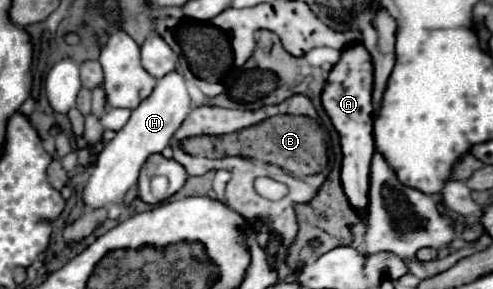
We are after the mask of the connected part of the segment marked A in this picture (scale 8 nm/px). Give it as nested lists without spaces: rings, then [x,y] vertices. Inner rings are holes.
[[[353,43],[341,51],[341,59],[331,69],[327,77],[327,85],[323,89],[323,107],[341,135],[341,149],[343,149],[341,183],[345,195],[349,197],[349,201],[357,211],[363,211],[367,207],[369,167],[371,167],[371,157],[375,153],[375,143],[373,143],[375,107],[373,107],[373,65],[367,49],[361,43]]]

